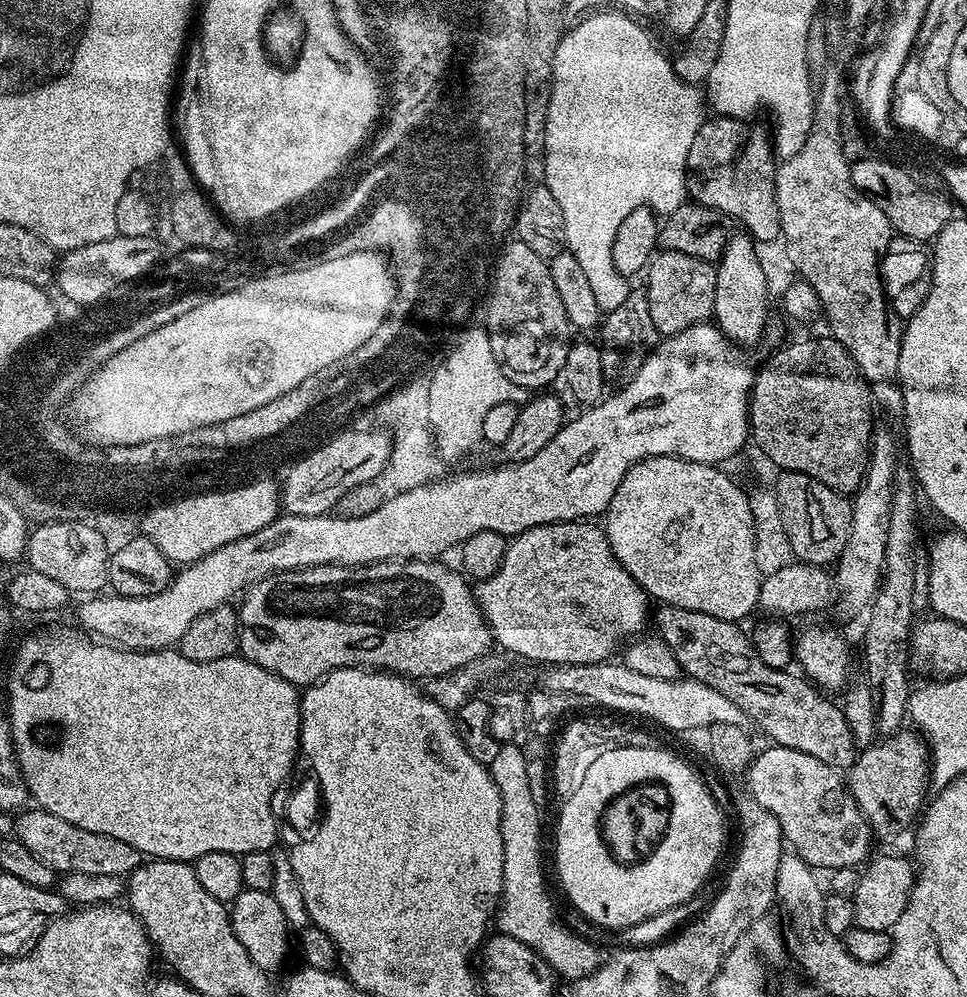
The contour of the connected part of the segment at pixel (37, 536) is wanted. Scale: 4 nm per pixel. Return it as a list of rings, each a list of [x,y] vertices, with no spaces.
[[[50,521],[37,523],[28,535],[27,567],[47,574],[54,582],[62,582],[70,594],[100,594],[109,587],[106,542],[92,524],[82,521]]]

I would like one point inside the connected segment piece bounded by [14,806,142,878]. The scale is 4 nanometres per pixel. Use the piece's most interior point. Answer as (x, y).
(64, 848)

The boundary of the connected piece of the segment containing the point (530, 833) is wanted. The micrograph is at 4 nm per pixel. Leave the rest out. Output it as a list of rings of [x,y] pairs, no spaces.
[[[519,743],[501,744],[498,750],[498,762],[493,762],[490,771],[494,782],[500,791],[502,798],[502,846],[504,847],[504,888],[498,897],[498,911],[494,916],[494,924],[503,935],[510,938],[518,938],[526,946],[530,946],[547,962],[557,977],[565,981],[574,978],[584,978],[602,963],[601,949],[584,941],[581,936],[575,936],[564,932],[553,919],[553,914],[549,911],[548,900],[543,896],[543,889],[540,885],[539,869],[537,868],[535,829],[533,827],[533,796],[529,795],[528,788],[530,778],[526,778],[526,758],[523,747]]]

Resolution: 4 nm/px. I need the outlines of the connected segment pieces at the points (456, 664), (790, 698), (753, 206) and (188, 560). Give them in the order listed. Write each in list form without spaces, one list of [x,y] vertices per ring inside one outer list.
[[[435,559],[427,560],[386,560],[378,564],[363,566],[345,566],[343,564],[323,564],[313,568],[297,568],[294,572],[278,572],[265,576],[257,584],[243,593],[244,605],[239,605],[240,646],[239,655],[244,659],[262,666],[267,672],[281,676],[286,682],[297,686],[311,686],[328,673],[339,668],[367,668],[395,672],[398,676],[407,676],[413,681],[420,682],[427,677],[450,674],[467,663],[474,662],[489,655],[488,647],[493,647],[492,631],[480,612],[473,589],[468,589],[469,581],[455,567],[447,568]]]
[[[660,604],[654,612],[655,631],[661,640],[670,646],[674,658],[680,663],[681,673],[685,677],[702,682],[712,687],[719,694],[725,695],[742,710],[749,721],[753,720],[773,745],[802,750],[802,754],[810,754],[810,758],[818,758],[818,762],[828,764],[837,770],[852,767],[858,755],[854,738],[850,734],[850,726],[846,726],[844,709],[839,703],[831,704],[825,693],[815,683],[809,682],[803,675],[795,676],[792,670],[771,668],[759,657],[749,633],[743,632],[739,623],[722,618],[714,618],[710,614],[702,614],[698,610],[686,610],[673,604]]]
[[[717,115],[713,119],[705,119],[698,134],[694,134],[694,143],[690,145],[690,154],[686,154],[686,166],[688,167],[686,186],[691,203],[710,206],[721,212],[725,218],[731,218],[733,221],[736,219],[744,227],[741,229],[761,245],[768,244],[771,240],[779,241],[782,218],[778,214],[778,198],[776,197],[778,160],[774,155],[773,141],[770,139],[769,133],[755,128],[752,125],[754,123],[747,119],[721,115]]]
[[[257,478],[252,483],[239,486],[225,487],[223,490],[204,490],[193,496],[182,496],[157,503],[149,507],[144,516],[143,535],[148,537],[164,557],[176,566],[187,566],[196,560],[201,560],[206,554],[218,550],[218,546],[226,546],[230,542],[238,542],[238,538],[246,538],[275,520],[282,512],[282,492],[268,480]]]

